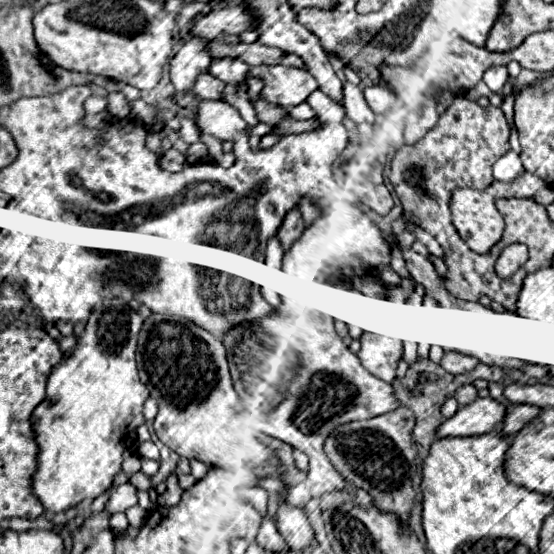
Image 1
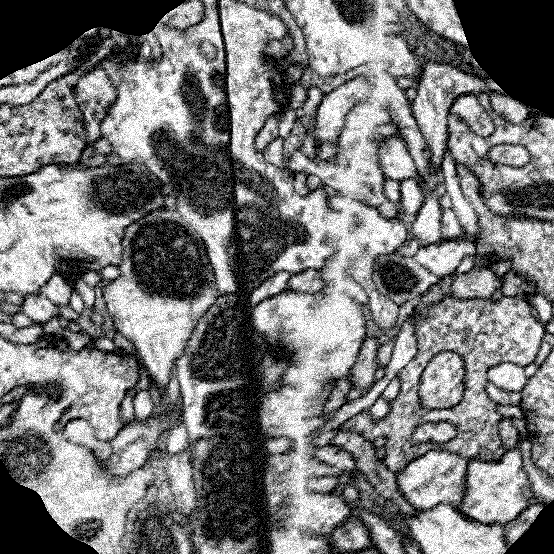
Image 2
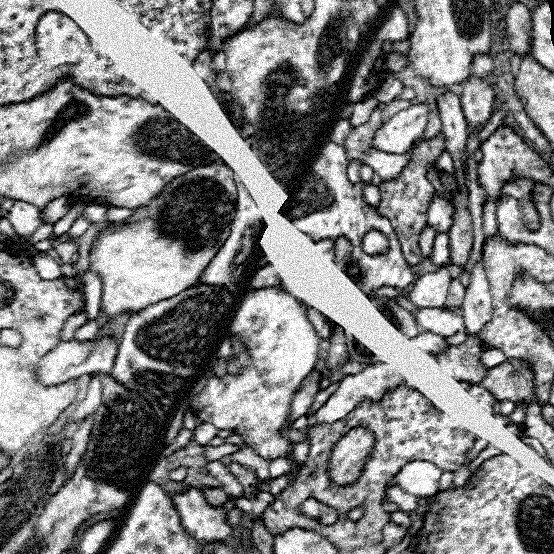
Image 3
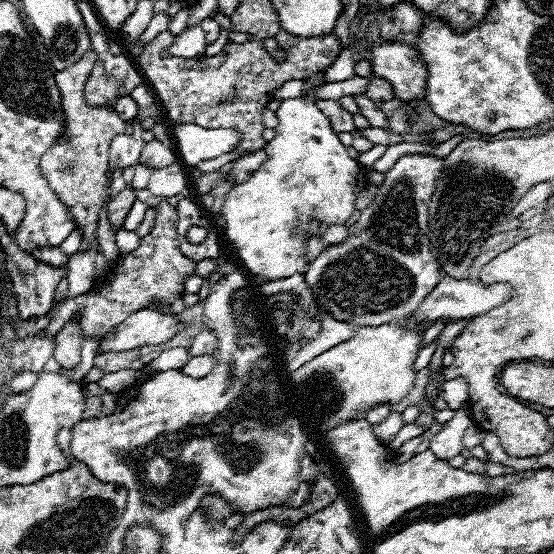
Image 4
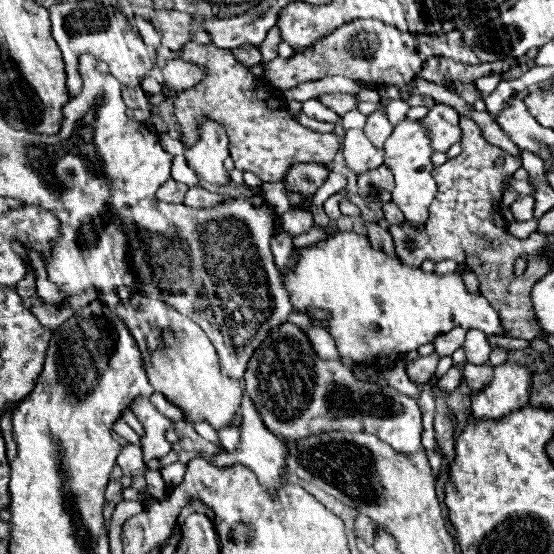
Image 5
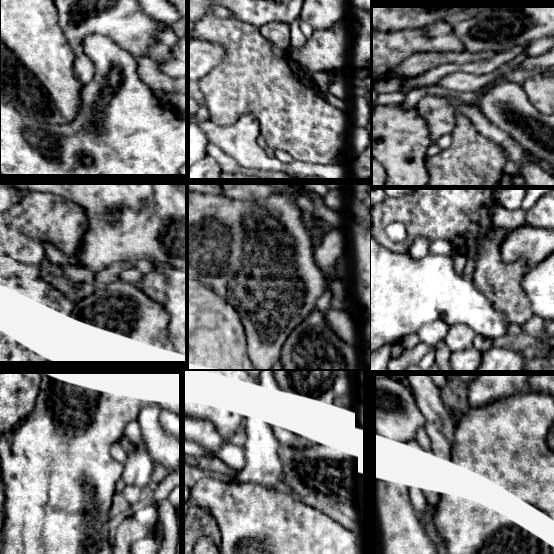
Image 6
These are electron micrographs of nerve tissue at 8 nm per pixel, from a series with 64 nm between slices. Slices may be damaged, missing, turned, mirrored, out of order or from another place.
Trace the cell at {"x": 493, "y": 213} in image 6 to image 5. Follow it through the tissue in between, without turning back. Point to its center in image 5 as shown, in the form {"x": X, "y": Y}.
{"x": 522, "y": 231}

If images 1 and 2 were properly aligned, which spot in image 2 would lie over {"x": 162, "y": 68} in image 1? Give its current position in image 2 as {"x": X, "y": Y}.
{"x": 341, "y": 70}

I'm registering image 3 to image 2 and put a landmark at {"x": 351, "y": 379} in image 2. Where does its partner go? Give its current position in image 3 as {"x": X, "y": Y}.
{"x": 276, "y": 414}

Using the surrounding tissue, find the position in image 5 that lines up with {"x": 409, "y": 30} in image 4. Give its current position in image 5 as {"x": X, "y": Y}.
{"x": 537, "y": 401}

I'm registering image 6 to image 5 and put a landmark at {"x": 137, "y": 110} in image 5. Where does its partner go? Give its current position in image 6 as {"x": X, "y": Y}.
{"x": 158, "y": 85}

